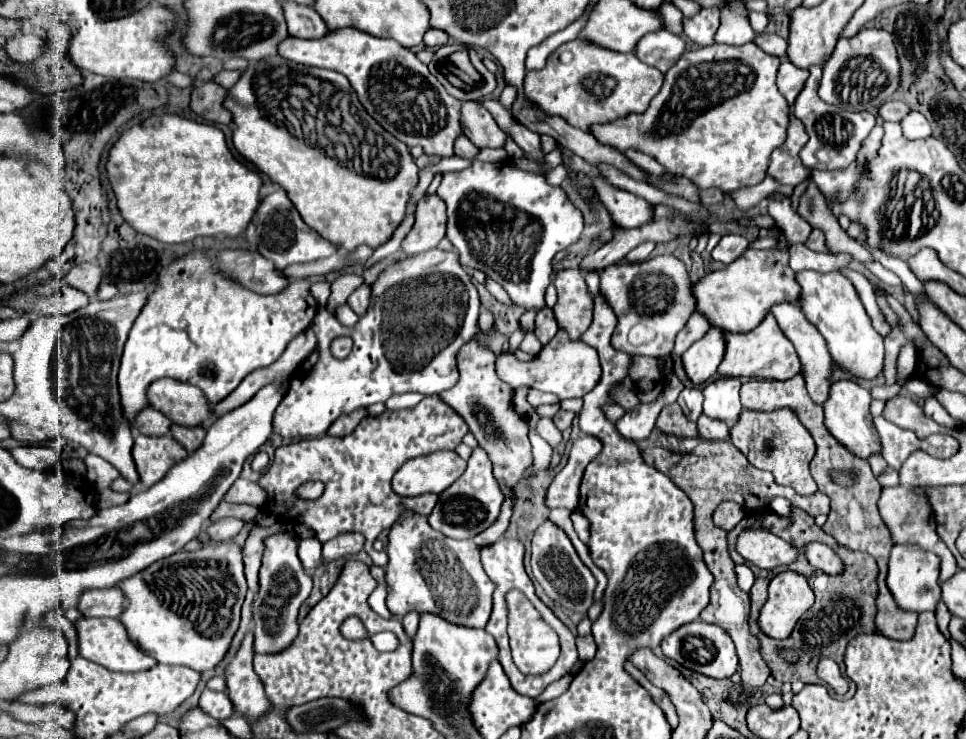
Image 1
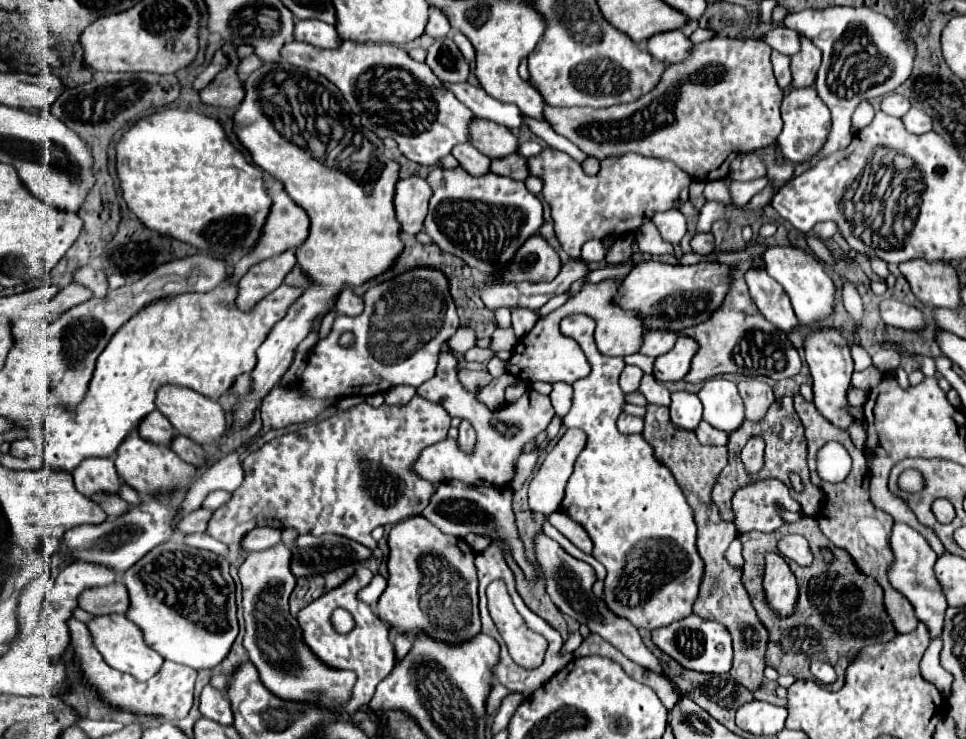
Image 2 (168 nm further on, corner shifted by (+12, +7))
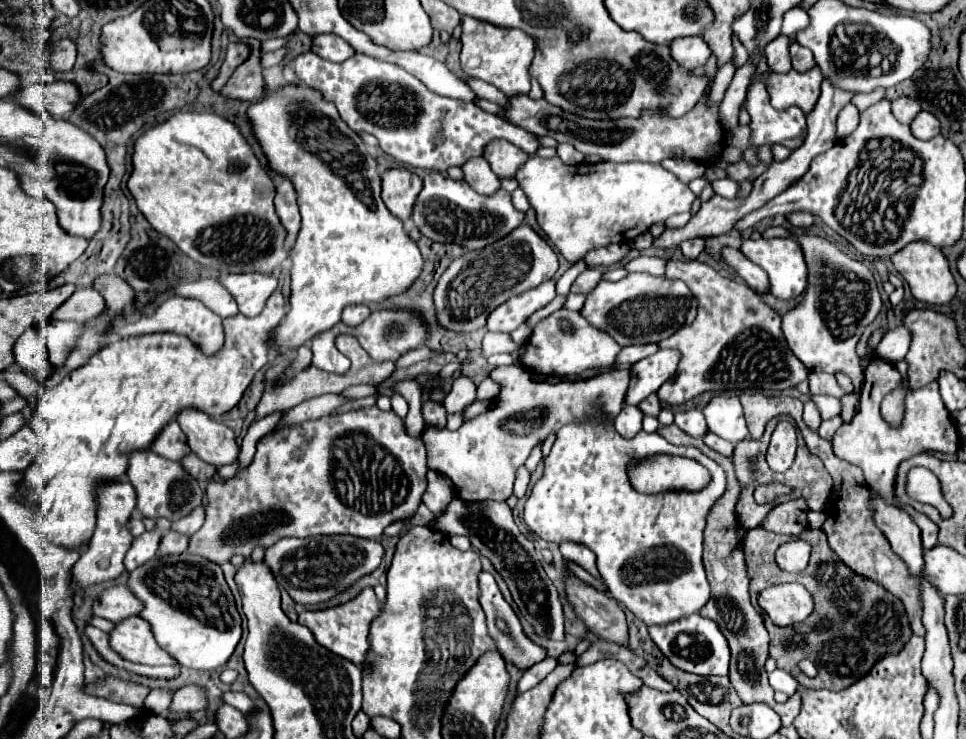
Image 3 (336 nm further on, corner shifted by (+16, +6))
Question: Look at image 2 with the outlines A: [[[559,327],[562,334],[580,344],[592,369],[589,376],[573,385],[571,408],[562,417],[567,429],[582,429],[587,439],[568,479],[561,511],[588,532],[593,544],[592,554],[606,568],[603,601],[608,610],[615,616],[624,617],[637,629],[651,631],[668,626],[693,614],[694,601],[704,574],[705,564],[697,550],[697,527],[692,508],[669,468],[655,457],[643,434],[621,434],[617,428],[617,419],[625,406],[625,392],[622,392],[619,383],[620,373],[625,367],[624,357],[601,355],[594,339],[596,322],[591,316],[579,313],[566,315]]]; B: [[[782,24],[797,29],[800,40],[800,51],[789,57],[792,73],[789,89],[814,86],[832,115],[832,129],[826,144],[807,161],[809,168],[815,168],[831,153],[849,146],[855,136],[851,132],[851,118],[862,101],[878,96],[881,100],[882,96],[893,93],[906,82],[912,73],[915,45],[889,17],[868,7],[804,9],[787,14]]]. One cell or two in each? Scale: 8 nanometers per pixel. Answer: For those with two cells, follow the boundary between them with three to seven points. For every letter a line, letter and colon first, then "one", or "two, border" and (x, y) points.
A: one
B: two, border (799, 35), (805, 35), (821, 52), (821, 60), (815, 73), (813, 85)

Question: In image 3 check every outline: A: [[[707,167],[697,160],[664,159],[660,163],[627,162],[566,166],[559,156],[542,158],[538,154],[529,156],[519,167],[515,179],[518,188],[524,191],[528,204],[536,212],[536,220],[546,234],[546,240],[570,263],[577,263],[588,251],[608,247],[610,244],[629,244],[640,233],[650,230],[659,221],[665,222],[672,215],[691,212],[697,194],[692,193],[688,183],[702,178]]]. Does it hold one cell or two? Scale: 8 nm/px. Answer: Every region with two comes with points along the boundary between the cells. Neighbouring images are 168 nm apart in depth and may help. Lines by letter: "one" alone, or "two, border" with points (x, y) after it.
A: two, border (659, 163), (663, 168), (673, 172), (687, 184)

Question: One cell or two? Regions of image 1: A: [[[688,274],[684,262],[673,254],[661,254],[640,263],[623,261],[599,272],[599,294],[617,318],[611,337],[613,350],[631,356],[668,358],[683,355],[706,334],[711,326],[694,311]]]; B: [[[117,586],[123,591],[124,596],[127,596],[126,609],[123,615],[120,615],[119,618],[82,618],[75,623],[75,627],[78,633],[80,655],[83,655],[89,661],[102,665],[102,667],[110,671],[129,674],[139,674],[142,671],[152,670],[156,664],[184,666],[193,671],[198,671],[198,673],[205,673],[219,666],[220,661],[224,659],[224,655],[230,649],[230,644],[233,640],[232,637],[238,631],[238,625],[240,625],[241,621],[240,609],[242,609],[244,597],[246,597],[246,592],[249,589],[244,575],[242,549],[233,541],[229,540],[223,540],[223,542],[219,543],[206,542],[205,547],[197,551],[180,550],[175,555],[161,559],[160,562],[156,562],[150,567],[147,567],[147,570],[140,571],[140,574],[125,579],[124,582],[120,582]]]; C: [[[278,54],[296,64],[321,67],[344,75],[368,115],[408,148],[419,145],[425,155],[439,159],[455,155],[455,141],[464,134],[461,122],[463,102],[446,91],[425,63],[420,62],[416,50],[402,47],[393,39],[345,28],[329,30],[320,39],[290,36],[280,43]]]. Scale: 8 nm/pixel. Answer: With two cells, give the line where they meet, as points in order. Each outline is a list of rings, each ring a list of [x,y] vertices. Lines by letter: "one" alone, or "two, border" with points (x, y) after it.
A: two, border (694, 311), (675, 335), (671, 354)
B: two, border (119, 617), (128, 637), (158, 663)
C: one

